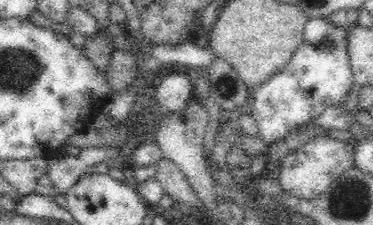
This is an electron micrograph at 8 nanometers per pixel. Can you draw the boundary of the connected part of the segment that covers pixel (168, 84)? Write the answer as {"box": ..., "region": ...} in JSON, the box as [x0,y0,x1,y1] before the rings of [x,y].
{"box":[156,72,194,110],"region":[[[172,72],[162,78],[158,90],[156,90],[156,102],[160,108],[168,110],[178,110],[182,108],[188,100],[194,100],[194,80],[186,72]]]}

